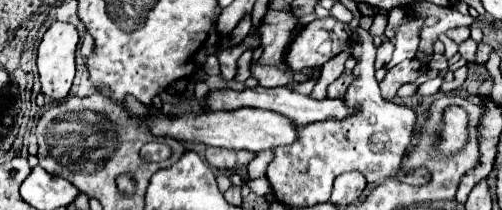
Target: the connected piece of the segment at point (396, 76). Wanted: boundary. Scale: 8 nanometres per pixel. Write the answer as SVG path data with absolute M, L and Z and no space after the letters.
M406 59L402 63L398 63L396 67L392 67L386 77L380 81L380 89L382 89L382 97L386 97L388 101L392 101L396 97L396 91L406 85L416 81L418 77L426 75L426 65L420 59Z

